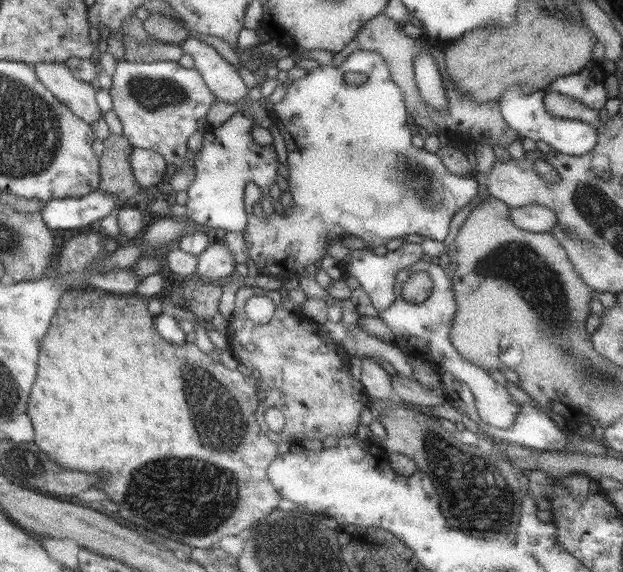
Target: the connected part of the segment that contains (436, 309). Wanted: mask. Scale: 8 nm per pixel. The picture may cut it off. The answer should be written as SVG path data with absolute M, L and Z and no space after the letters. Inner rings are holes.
M422 259L414 262L410 267L398 270L396 273L396 280L394 282L394 300L390 303L390 306L384 310L377 311L371 304L370 298L362 287L356 287L350 294L350 301L354 305L356 312L359 316L373 316L378 317L393 333L393 335L401 335L404 337L423 338L426 340L426 347L424 347L425 361L435 369L440 376L452 376L454 380L460 380L464 382L466 386L471 390L478 410L478 416L482 418L486 424L495 426L498 428L510 428L516 414L520 412L520 404L518 401L512 398L510 389L508 386L494 381L489 375L488 371L478 368L470 361L462 358L462 355L450 345L449 331L450 324L452 324L452 318L454 318L454 312L456 312L456 301L454 301L454 293L452 290L452 281L448 279L446 272L438 265L434 263L428 263L422 261ZM424 270L428 273L428 276L432 281L432 288L430 295L421 304L414 304L406 302L401 296L402 285L404 279L409 274Z

